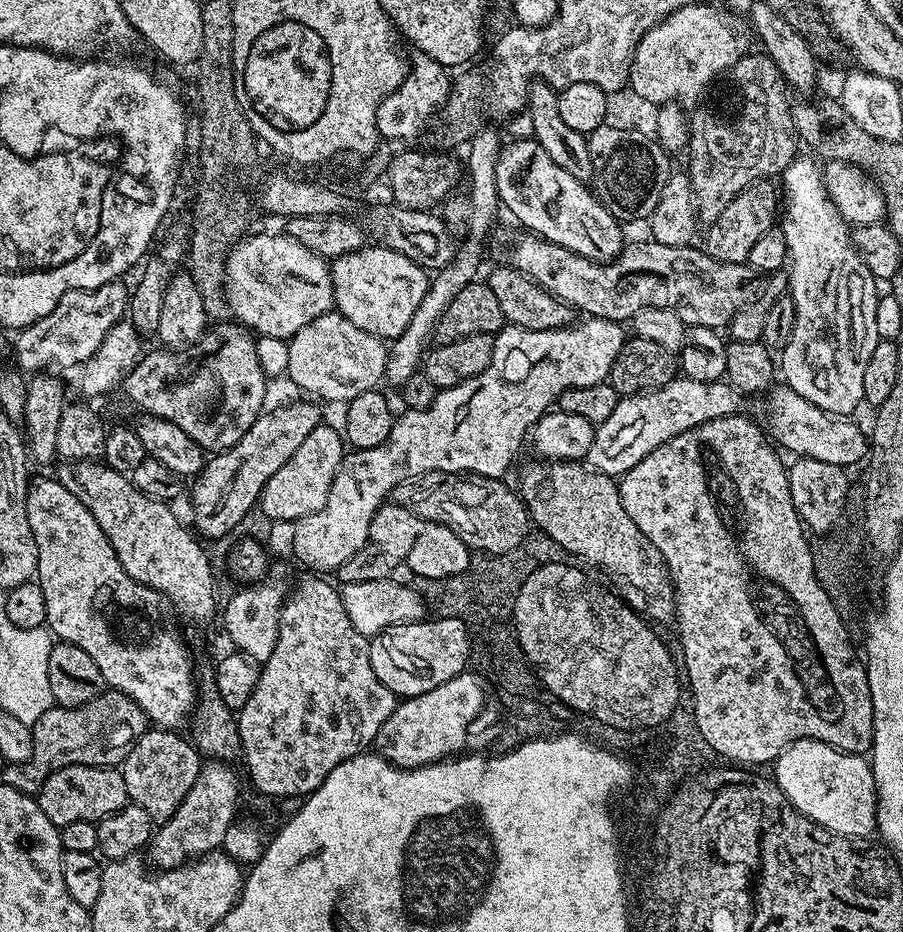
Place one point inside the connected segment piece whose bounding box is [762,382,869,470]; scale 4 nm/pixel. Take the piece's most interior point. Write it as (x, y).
(799, 426)

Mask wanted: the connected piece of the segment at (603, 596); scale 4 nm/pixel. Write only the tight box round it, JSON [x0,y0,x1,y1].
[517,567,682,729]

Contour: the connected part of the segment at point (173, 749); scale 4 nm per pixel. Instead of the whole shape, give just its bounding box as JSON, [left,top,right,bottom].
[122,727,202,822]

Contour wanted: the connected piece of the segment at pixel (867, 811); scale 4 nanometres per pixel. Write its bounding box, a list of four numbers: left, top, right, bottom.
[775,740,876,838]

